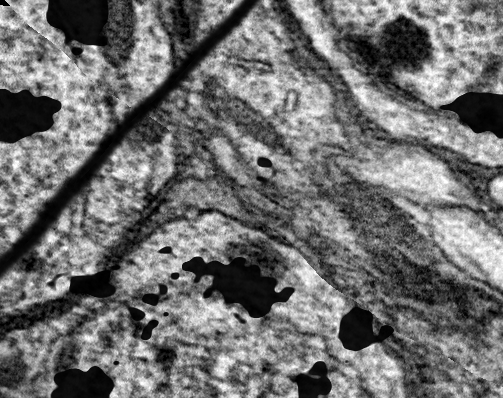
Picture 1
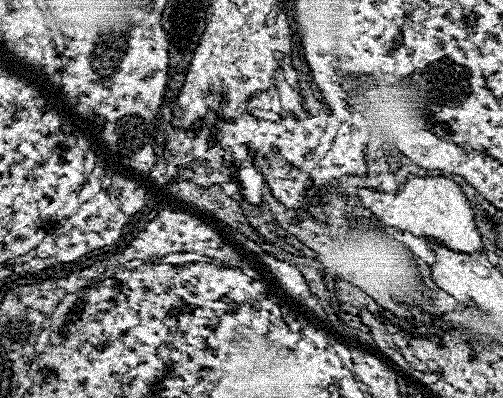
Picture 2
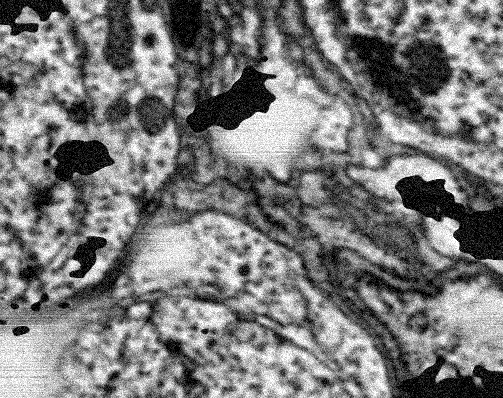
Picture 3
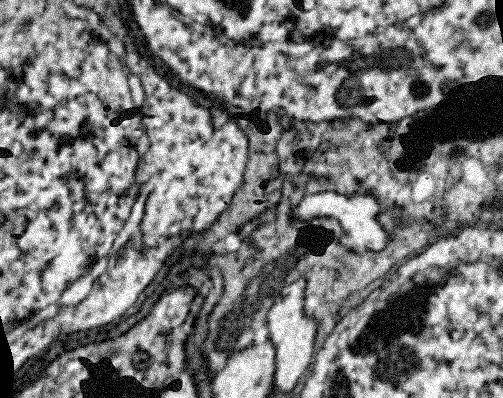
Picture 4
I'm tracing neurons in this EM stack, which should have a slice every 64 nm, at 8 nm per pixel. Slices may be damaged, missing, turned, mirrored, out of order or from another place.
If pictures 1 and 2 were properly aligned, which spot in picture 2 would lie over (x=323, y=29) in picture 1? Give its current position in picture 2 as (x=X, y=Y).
(x=336, y=78)

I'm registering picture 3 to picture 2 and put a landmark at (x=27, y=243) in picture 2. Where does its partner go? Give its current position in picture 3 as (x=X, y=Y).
(x=12, y=287)

